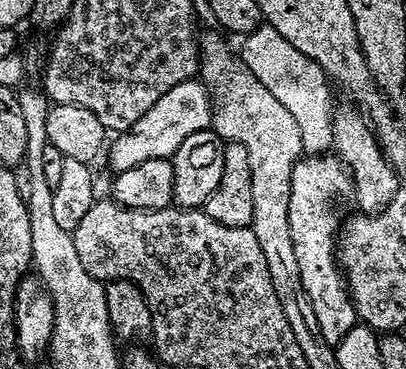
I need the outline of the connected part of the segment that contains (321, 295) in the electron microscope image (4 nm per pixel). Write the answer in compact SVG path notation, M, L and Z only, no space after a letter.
M335 153L304 156L296 163L290 180L290 240L294 240L294 256L298 260L304 295L308 297L308 303L314 312L314 320L318 324L322 340L333 348L339 344L342 336L346 336L346 332L350 332L350 328L358 324L356 309L338 265L338 227L342 216L353 209L355 197L352 178L344 167L344 161L337 158Z

